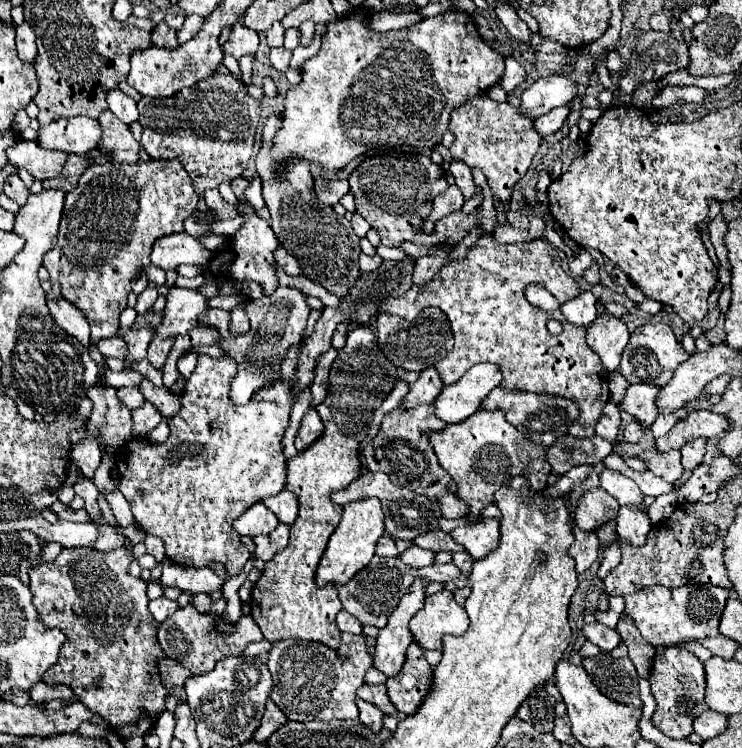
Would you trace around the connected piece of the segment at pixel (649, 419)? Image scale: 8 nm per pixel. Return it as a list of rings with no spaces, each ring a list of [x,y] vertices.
[[[635,384],[627,388],[627,394],[621,402],[621,408],[629,414],[633,414],[643,428],[651,426],[657,418],[657,396],[659,396],[661,386],[651,386],[651,384]]]

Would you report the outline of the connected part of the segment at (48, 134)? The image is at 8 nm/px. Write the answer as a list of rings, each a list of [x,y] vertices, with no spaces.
[[[87,116],[59,118],[45,128],[39,128],[39,144],[47,150],[65,154],[87,154],[99,148],[103,130],[97,120]]]

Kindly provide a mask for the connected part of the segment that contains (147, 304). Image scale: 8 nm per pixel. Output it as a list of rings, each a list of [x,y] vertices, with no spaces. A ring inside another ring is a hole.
[[[145,288],[145,290],[139,294],[139,300],[137,300],[137,304],[135,304],[137,314],[145,314],[145,312],[153,306],[155,300],[157,300],[157,288]]]

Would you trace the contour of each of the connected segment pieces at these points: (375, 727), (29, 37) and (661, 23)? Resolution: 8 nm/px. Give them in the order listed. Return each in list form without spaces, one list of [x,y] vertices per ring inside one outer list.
[[[357,698],[357,706],[359,706],[359,720],[363,724],[367,724],[373,732],[379,732],[379,728],[383,728],[383,718],[385,718],[381,708],[377,708],[375,704],[365,702],[361,698]]]
[[[25,22],[21,26],[15,26],[15,42],[17,42],[17,54],[23,62],[33,64],[37,58],[37,44],[33,28]]]
[[[661,10],[661,12],[651,16],[651,28],[653,30],[669,33],[669,22],[671,22],[671,18],[669,18],[669,14],[665,10]]]

